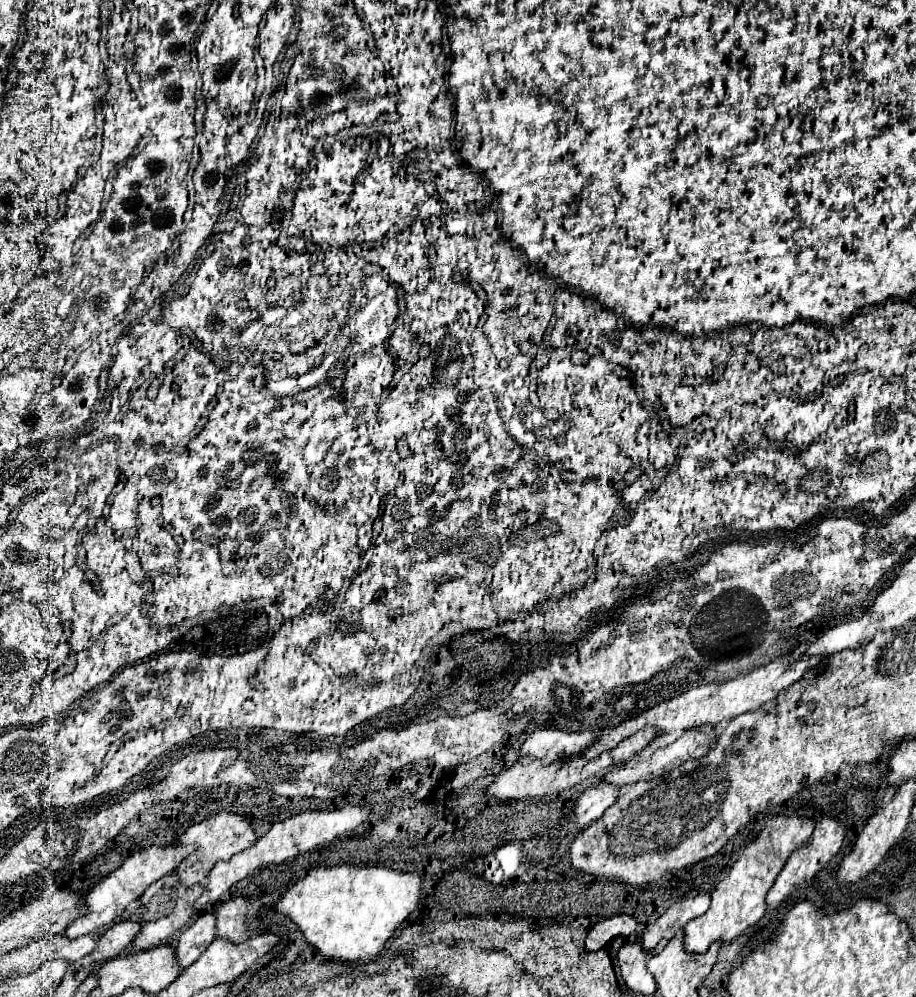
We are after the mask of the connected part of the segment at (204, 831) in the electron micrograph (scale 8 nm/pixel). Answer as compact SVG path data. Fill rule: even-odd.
M213 815L213 817L205 819L203 823L189 827L185 833L181 833L175 839L175 845L195 845L197 851L191 853L187 859L183 859L181 865L173 873L179 877L179 881L183 881L183 885L203 883L207 873L211 871L211 867L217 861L229 861L235 853L241 853L243 849L251 847L251 843L255 839L257 837L255 837L251 825L247 821L243 821L239 815Z

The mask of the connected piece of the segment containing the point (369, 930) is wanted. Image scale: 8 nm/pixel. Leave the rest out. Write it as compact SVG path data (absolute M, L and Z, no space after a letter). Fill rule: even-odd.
M351 865L311 869L299 883L289 887L275 911L291 919L305 943L329 961L355 963L381 953L385 941L419 905L421 885L417 875L393 869L363 869Z

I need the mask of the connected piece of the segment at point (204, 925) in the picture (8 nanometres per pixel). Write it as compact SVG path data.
M205 913L201 917L197 917L197 921L187 927L177 941L173 941L173 949L175 949L175 961L183 967L191 965L199 953L203 953L207 949L207 945L215 939L215 915L213 913Z

